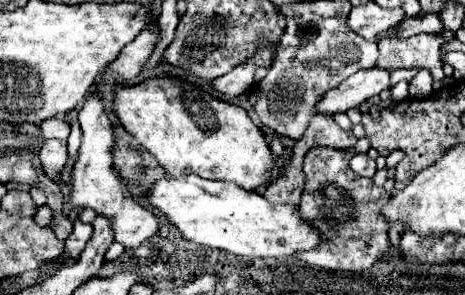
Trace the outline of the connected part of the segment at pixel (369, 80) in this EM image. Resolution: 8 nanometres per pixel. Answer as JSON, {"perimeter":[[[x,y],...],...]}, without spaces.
{"perimeter":[[[377,66],[355,72],[353,76],[349,76],[345,82],[341,82],[337,88],[329,90],[317,104],[317,114],[323,116],[333,116],[339,110],[347,112],[349,108],[359,108],[365,100],[369,100],[371,96],[381,94],[381,80],[385,78],[385,88],[389,86],[389,72],[381,70]]]}

